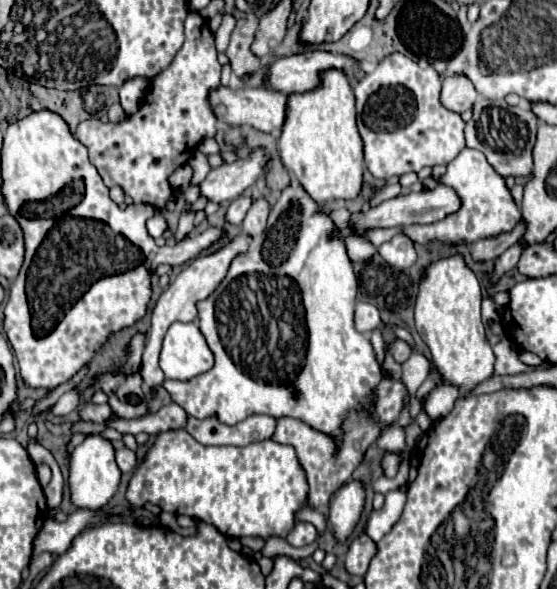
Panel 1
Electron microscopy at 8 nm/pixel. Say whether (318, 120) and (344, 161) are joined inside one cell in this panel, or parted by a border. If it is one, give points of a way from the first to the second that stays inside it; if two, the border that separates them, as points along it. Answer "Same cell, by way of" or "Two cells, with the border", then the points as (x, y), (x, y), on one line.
Same cell, by way of (333, 139)

